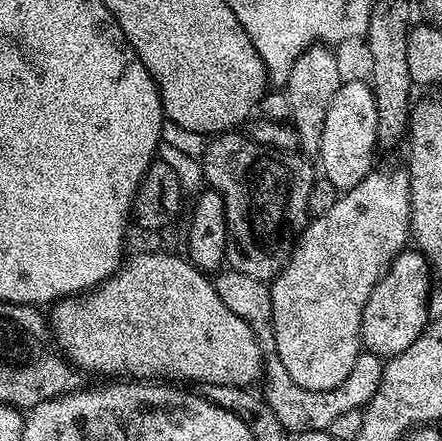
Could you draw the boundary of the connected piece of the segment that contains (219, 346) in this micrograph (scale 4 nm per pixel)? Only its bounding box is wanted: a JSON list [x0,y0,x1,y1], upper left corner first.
[49,253,265,386]

